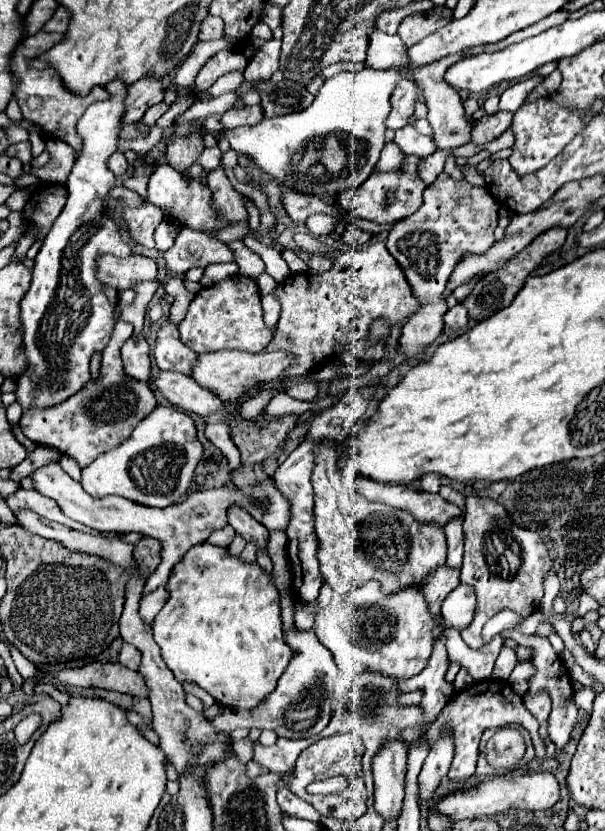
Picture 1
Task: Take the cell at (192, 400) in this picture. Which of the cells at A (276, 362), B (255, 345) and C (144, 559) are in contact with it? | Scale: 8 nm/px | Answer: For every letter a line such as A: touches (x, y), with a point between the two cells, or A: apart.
A: touches (206, 389)
B: apart
C: apart

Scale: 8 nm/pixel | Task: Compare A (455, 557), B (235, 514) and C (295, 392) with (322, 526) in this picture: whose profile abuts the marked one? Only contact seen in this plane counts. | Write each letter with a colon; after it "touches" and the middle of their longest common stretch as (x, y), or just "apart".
A: touches (446, 546)
B: apart
C: apart

